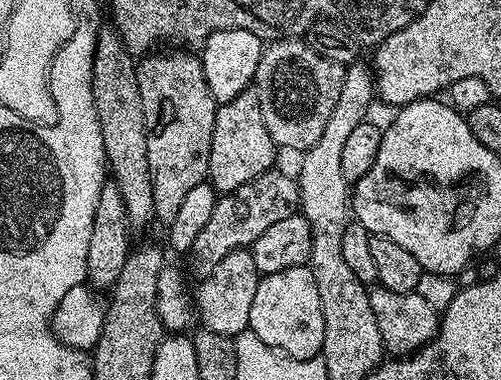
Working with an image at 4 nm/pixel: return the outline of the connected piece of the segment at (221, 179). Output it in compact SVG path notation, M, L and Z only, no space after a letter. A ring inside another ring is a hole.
M254 87L246 88L237 98L216 107L207 171L207 180L216 193L232 192L237 186L245 186L245 182L253 182L253 178L272 171L276 167L275 152L277 145L269 138L265 117L261 114L261 98Z

